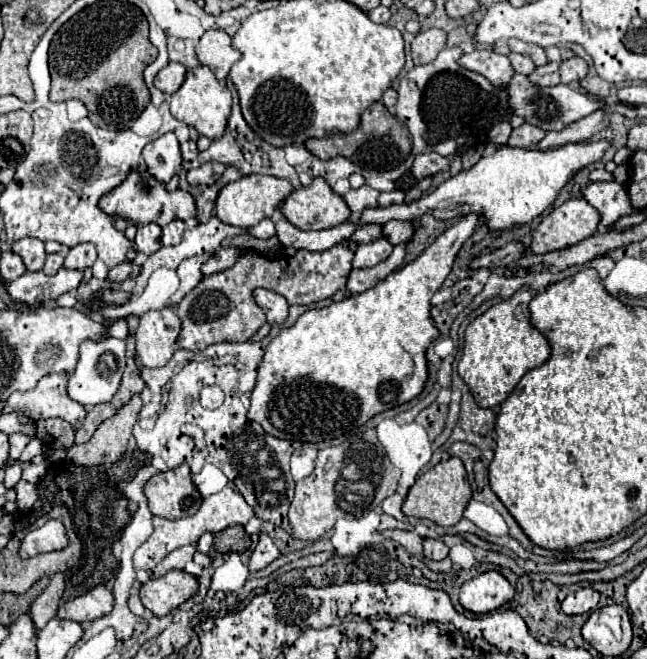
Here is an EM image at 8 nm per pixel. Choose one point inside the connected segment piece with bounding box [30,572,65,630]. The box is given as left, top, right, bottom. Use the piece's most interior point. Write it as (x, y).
(44, 607)

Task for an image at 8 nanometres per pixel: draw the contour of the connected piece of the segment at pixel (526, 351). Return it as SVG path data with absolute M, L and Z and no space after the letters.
M520 288L512 298L492 306L482 316L472 320L464 332L464 350L458 362L458 374L472 390L472 396L480 408L496 408L502 404L520 378L544 364L550 356L548 340L530 324L528 302L532 298L530 288Z

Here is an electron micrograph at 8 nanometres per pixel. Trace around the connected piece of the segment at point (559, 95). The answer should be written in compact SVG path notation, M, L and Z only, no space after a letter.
M514 74L506 86L506 92L508 92L508 106L512 108L512 112L516 116L524 118L528 124L534 124L546 132L548 130L562 130L568 124L572 124L572 122L576 122L576 120L580 120L600 108L600 102L590 100L586 94L574 90L572 86L556 84L556 86L540 88L524 74Z

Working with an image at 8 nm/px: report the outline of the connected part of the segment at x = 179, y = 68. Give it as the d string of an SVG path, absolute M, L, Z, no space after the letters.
M170 62L168 66L164 66L156 78L154 78L154 86L158 90L162 90L164 94L174 94L182 82L184 82L184 74L186 74L186 68L178 62Z

